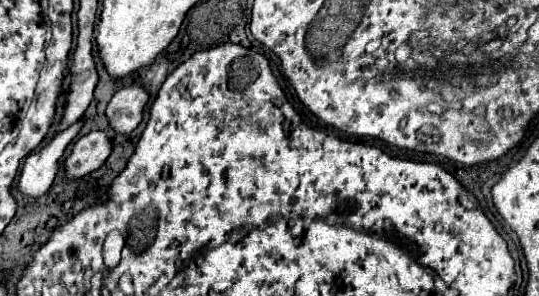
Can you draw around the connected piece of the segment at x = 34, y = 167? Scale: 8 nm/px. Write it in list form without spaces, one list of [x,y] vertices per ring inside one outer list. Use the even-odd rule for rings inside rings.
[[[82,120],[64,130],[62,134],[56,134],[48,146],[32,152],[20,172],[18,190],[30,198],[40,198],[48,192],[48,188],[54,182],[54,176],[58,172],[58,160],[64,154],[66,146],[78,136],[82,128]]]

